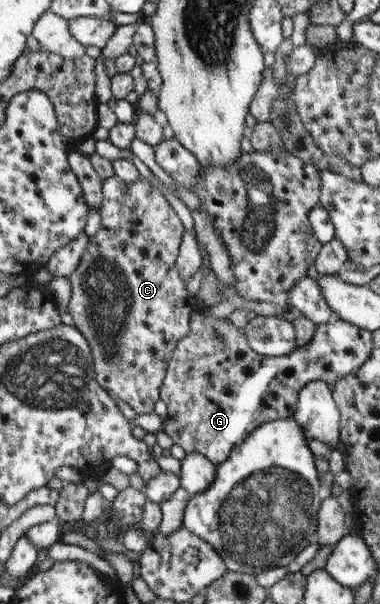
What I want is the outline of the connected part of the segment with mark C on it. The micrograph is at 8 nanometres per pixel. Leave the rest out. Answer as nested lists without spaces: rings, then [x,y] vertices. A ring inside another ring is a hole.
[[[112,176],[103,180],[102,193],[100,229],[89,239],[78,267],[68,277],[72,294],[67,313],[87,339],[90,351],[96,351],[96,371],[100,371],[102,386],[125,401],[136,414],[152,414],[154,404],[162,398],[161,386],[176,345],[190,330],[192,307],[174,264],[185,230],[162,191],[146,179],[138,178],[128,184]]]

